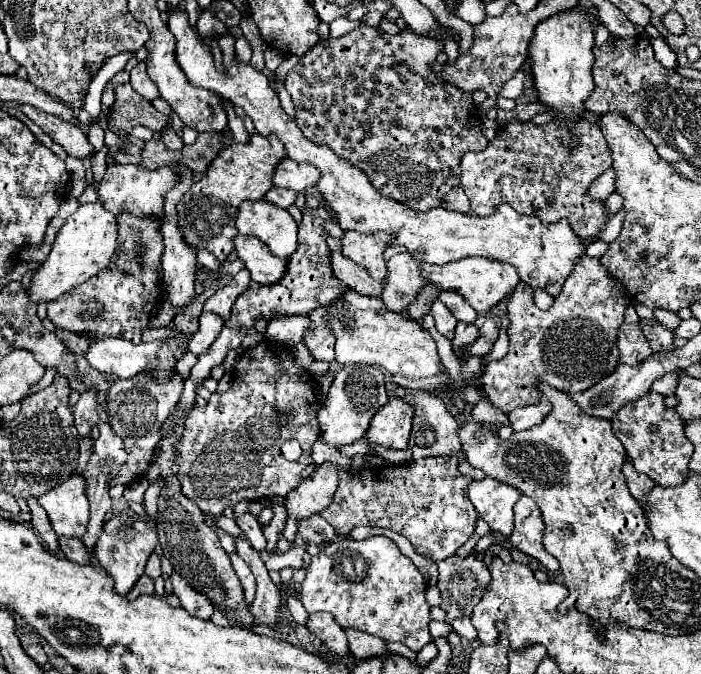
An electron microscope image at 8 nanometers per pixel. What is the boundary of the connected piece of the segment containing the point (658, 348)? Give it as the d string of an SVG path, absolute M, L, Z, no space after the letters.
M640 321L640 327L650 343L650 347L656 351L656 353L670 353L674 351L674 333L664 329L660 323L654 323L654 325L646 325L644 321Z

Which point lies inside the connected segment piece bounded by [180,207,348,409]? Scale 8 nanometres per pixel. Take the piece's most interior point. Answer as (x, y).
(308, 283)

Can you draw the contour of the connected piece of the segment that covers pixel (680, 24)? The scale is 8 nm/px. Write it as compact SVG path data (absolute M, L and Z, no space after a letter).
M666 13L664 17L662 17L662 21L664 21L664 25L672 31L672 33L682 33L684 31L684 21L682 21L682 17L678 17L678 13Z

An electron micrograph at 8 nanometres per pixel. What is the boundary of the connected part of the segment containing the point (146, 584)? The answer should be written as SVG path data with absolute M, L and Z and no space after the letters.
M142 575L142 577L136 581L136 585L132 587L132 591L126 595L126 599L136 599L136 597L142 595L142 593L148 593L148 595L154 593L154 581L152 581L148 575Z

